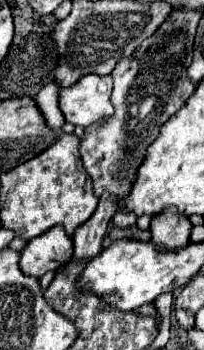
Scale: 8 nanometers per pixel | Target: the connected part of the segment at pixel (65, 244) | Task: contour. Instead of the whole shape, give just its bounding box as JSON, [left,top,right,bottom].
[19,226,73,278]

